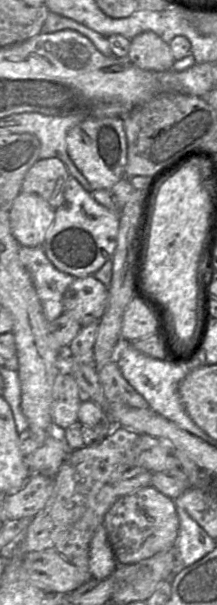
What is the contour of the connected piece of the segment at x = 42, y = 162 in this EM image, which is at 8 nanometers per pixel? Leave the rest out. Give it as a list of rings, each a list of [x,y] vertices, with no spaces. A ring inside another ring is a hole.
[[[39,159],[27,171],[21,192],[36,194],[57,209],[64,203],[69,177],[66,166],[59,159]]]

